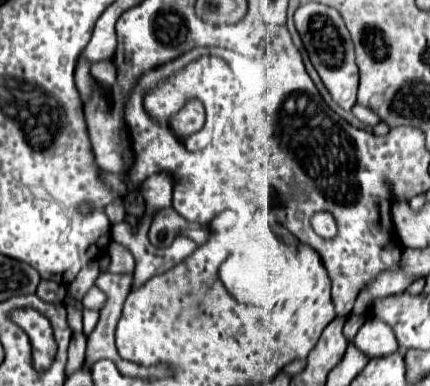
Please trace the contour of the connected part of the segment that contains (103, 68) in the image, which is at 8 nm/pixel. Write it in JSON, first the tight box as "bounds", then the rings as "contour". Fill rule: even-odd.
{"bounds":[91,62,117,86],"contour":[[[95,62],[95,64],[91,66],[91,74],[93,74],[93,78],[95,78],[97,82],[101,82],[101,84],[105,84],[105,86],[113,84],[115,78],[117,78],[117,70],[115,70],[113,62]]]}

